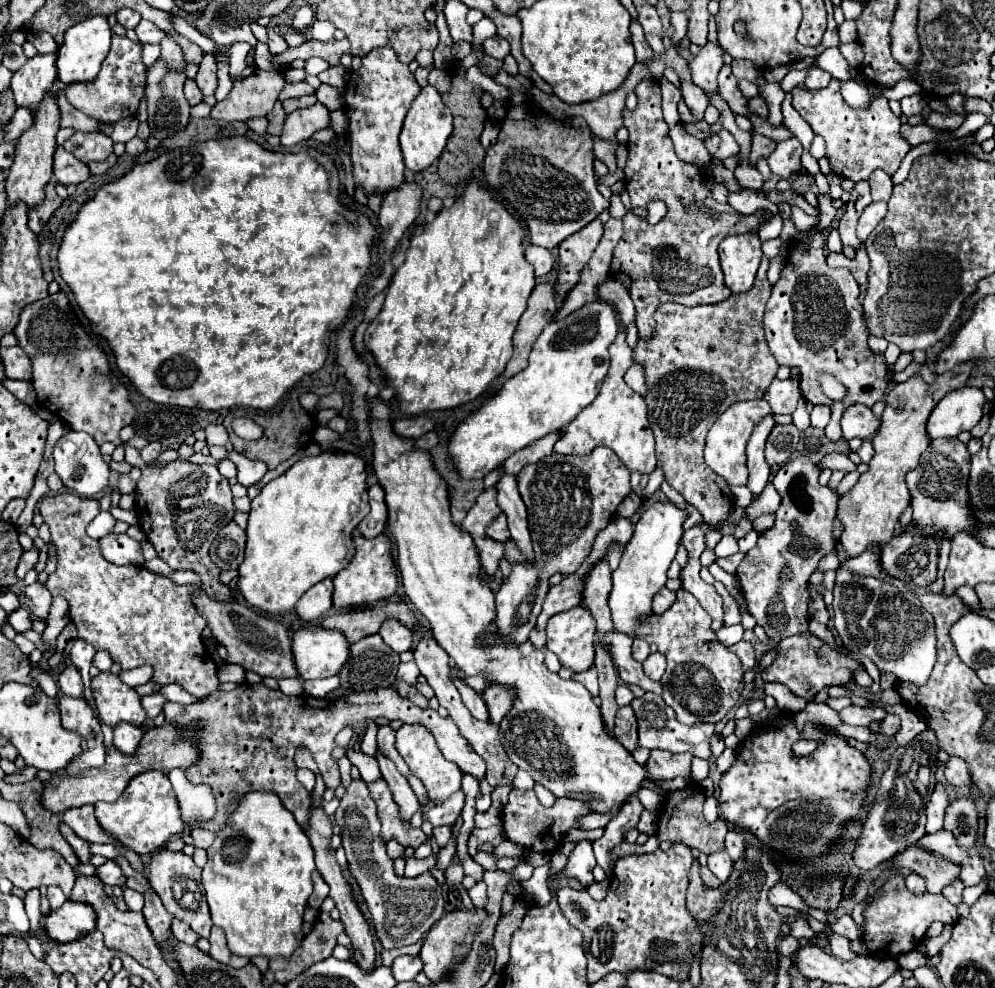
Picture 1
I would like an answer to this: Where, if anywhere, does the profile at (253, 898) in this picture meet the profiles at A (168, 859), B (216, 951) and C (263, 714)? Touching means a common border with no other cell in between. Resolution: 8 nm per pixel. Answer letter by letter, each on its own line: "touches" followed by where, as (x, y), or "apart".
A: touches (205, 897)
B: touches (227, 945)
C: touches (268, 791)

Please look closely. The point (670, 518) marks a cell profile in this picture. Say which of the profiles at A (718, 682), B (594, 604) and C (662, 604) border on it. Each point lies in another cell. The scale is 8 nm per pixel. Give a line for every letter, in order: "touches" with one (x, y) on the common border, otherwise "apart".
A: touches (640, 622)
B: touches (608, 603)
C: touches (653, 597)

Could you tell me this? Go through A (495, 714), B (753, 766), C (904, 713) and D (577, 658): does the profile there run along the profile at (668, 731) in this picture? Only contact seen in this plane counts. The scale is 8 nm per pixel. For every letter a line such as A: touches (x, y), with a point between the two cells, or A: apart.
A: apart
B: apart
C: apart
D: apart

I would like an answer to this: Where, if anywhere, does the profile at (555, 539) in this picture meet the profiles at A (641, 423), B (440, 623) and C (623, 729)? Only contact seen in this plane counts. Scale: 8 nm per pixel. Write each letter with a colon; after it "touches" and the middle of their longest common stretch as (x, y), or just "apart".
A: touches (592, 450)
B: touches (498, 630)
C: apart

